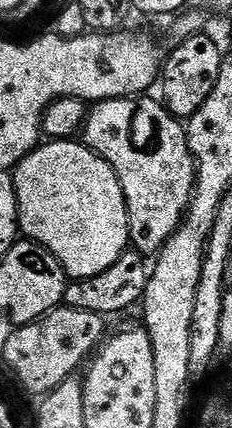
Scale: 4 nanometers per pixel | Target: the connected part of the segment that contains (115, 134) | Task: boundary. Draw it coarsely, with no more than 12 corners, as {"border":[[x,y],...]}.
{"border":[[153,97],[95,102],[131,248],[159,254],[192,202],[185,126]]}

